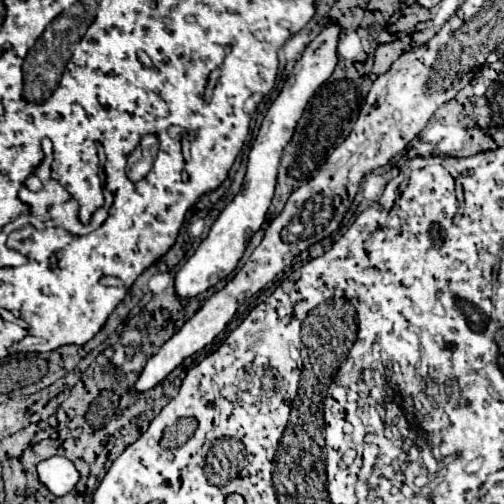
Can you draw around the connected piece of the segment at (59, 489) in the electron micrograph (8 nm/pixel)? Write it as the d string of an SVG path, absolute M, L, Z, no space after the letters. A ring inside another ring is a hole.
M57 455L41 461L37 465L37 473L39 473L39 481L45 487L49 487L49 491L55 493L57 497L69 493L79 481L79 471L75 469L73 461Z

